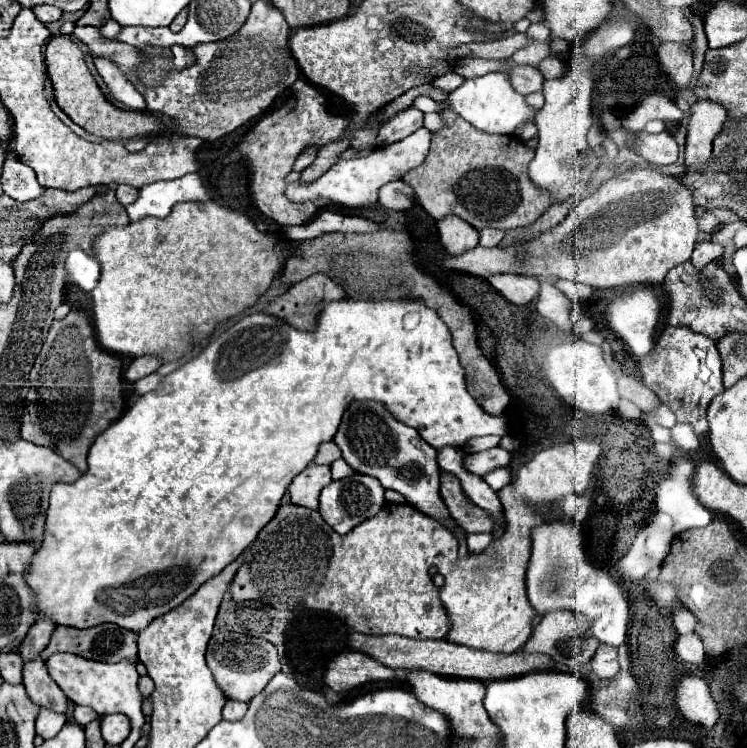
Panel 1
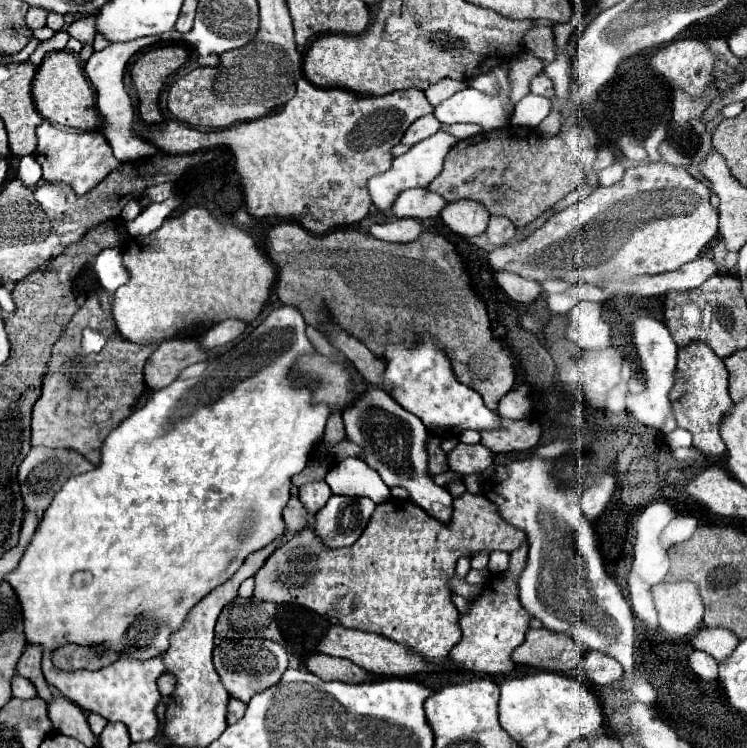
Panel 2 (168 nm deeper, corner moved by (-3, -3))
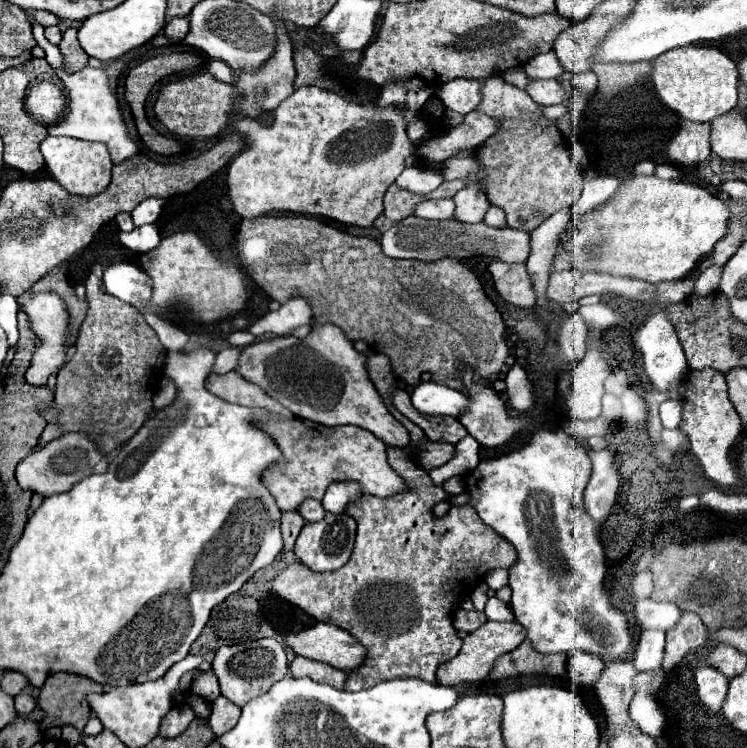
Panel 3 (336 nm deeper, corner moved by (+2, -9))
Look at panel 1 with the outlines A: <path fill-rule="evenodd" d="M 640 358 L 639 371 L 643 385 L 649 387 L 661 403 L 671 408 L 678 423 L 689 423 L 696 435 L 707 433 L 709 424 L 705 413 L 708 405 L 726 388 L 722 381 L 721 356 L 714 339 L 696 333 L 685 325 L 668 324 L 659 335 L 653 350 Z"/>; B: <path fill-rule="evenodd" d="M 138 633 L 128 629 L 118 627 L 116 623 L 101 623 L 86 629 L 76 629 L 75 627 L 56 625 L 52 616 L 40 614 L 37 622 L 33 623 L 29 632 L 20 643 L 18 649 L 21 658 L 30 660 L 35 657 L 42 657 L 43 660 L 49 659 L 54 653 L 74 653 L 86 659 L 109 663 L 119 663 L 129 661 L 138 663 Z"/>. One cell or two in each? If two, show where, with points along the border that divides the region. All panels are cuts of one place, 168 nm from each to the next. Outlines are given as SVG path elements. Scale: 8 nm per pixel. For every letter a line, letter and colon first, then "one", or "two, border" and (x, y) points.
A: one
B: two, border (57, 625), (49, 640), (40, 655)

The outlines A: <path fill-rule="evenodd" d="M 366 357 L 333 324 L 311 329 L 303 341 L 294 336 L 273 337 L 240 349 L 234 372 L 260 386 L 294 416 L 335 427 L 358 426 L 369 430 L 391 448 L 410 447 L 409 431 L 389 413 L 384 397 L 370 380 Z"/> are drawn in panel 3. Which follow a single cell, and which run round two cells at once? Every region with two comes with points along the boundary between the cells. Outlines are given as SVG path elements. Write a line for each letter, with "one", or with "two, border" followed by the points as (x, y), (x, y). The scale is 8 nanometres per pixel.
A: one

